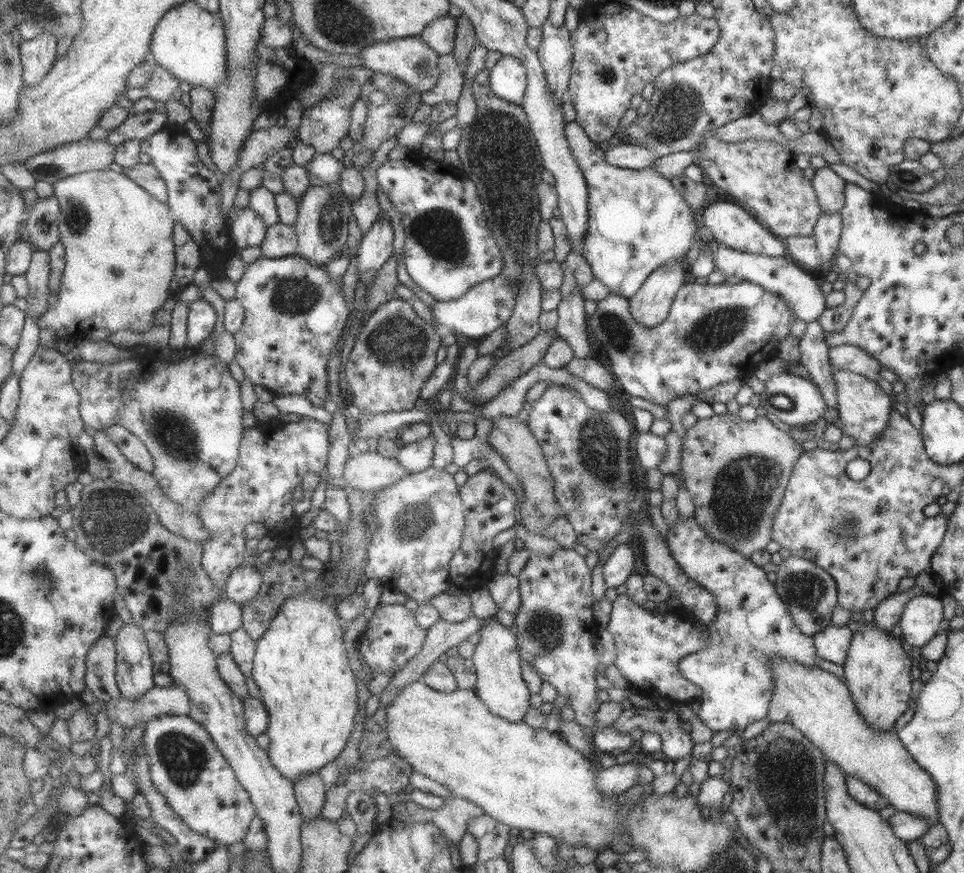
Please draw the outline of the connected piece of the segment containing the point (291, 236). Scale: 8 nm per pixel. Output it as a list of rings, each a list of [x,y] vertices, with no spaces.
[[[281,222],[268,227],[265,242],[261,244],[263,257],[285,258],[299,252],[299,238],[294,225]]]

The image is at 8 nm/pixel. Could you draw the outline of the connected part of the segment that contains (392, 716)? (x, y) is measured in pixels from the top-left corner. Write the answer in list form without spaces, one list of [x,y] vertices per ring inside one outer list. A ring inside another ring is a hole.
[[[423,680],[403,687],[397,699],[383,710],[387,716],[387,734],[391,745],[405,760],[412,764],[414,772],[429,776],[445,785],[453,795],[476,802],[487,813],[513,830],[529,829],[535,835],[549,835],[564,839],[573,848],[589,848],[594,856],[612,840],[618,840],[614,808],[621,795],[609,797],[597,790],[597,770],[587,756],[573,748],[560,732],[533,728],[525,721],[509,722],[491,712],[488,704],[475,691],[457,689],[455,692],[437,691]]]

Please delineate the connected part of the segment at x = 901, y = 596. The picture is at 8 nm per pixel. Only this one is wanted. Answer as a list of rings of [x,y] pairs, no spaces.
[[[911,586],[909,590],[895,590],[891,596],[887,596],[885,600],[877,604],[873,609],[873,620],[877,628],[881,630],[891,631],[893,626],[900,621],[902,609],[905,604],[915,595],[925,594],[921,587]]]

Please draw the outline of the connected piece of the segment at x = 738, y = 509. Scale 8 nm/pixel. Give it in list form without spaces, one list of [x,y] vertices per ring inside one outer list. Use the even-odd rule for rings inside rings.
[[[714,414],[709,418],[697,419],[691,428],[685,429],[681,438],[681,467],[676,480],[677,484],[681,481],[691,495],[695,523],[721,545],[749,559],[752,552],[765,548],[772,540],[773,513],[779,507],[792,469],[803,452],[801,443],[776,428],[766,416],[741,420],[737,414]]]

